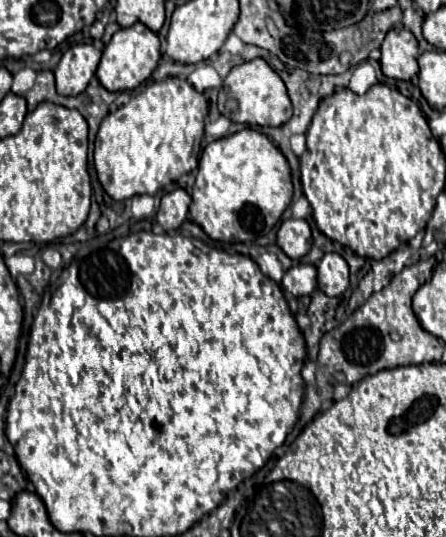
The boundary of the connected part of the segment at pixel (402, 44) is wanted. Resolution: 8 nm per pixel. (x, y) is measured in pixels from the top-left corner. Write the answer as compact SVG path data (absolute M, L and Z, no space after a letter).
M391 29L381 45L381 69L391 79L411 81L419 67L417 67L417 39L409 29Z

